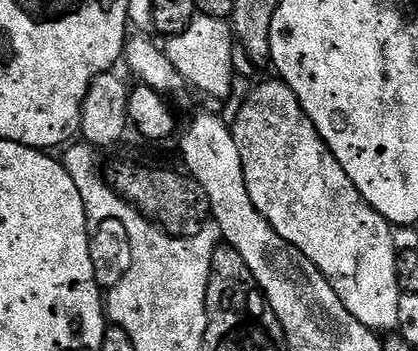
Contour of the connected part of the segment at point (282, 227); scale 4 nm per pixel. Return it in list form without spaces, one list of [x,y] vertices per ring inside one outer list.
[[[279,79],[262,82],[245,99],[230,128],[244,164],[244,182],[250,199],[272,230],[303,260],[316,266],[354,319],[373,331],[395,330],[400,323],[398,307],[402,286],[400,276],[396,274],[398,249],[392,246],[393,226],[361,197],[360,190],[354,187],[346,171],[336,162],[336,156],[324,144],[311,117],[305,115],[290,86]]]

